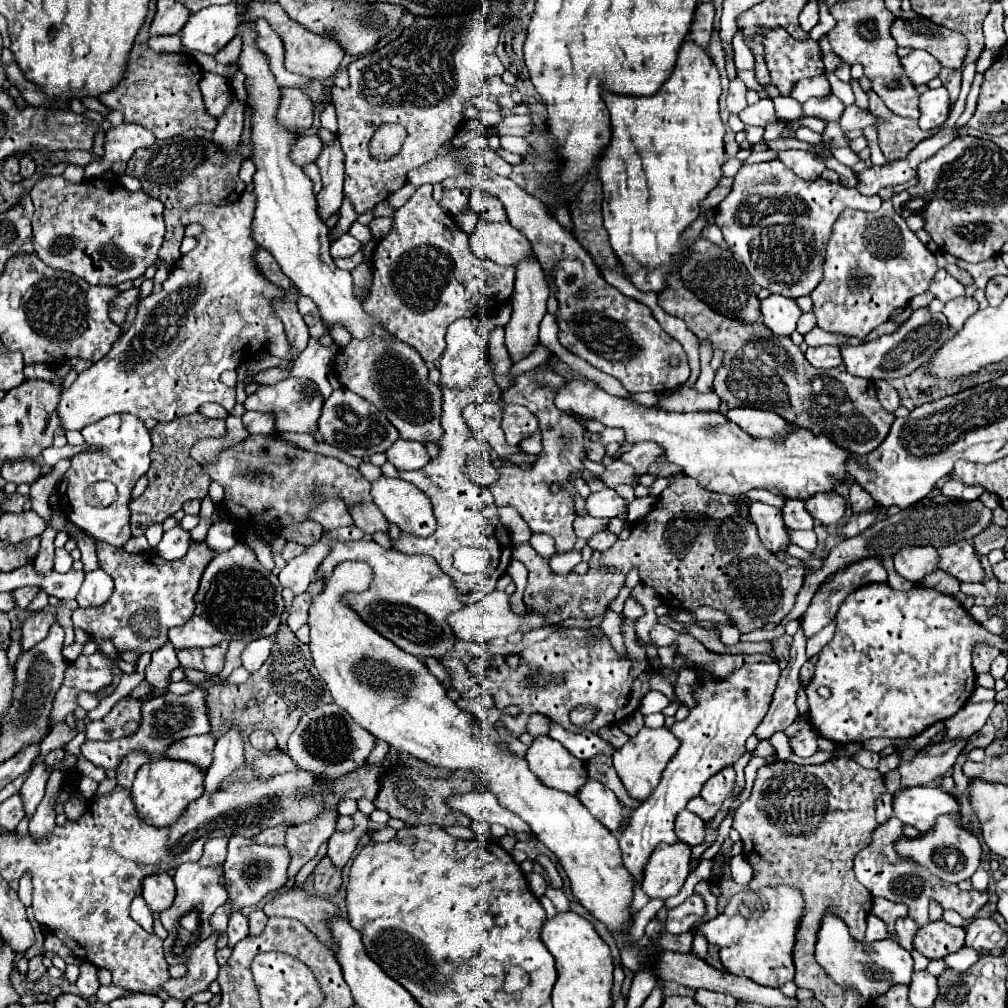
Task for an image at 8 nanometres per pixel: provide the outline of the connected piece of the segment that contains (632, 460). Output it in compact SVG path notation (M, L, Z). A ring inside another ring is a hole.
M639 442L629 452L625 452L621 456L621 460L629 462L637 470L637 474L645 474L647 466L651 462L655 462L659 456L663 456L663 452L659 450L659 446L655 446L653 442Z

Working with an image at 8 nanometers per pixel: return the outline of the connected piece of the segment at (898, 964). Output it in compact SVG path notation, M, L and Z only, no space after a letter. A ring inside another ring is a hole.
M827 910L821 920L815 944L815 960L833 982L843 988L855 990L861 998L879 998L879 994L885 994L891 986L909 984L913 974L913 958L909 950L903 950L897 944L895 938L887 936L871 944L853 940L849 926L837 914L833 914L833 910Z

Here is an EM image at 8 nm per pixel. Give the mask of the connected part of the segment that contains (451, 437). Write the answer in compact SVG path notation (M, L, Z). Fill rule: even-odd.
M487 366L485 376L489 380L481 384L471 384L467 390L447 390L443 388L443 416L441 416L441 426L445 430L443 440L439 442L441 454L439 458L431 460L425 468L415 470L415 472L401 472L401 478L423 490L435 510L437 518L437 530L429 538L417 538L413 534L401 534L399 540L393 540L393 548L405 554L429 554L435 558L435 562L441 566L441 570L451 576L459 588L459 594L465 604L475 604L479 602L485 594L495 590L497 580L505 574L509 562L511 562L511 538L507 528L499 522L497 516L497 506L493 502L493 494L487 488L477 486L469 476L463 474L463 464L465 460L475 454L473 448L473 434L467 430L467 422L463 422L463 408L473 402L497 402L499 400L499 386L495 382L493 370ZM455 552L457 559L454 559ZM484 560L485 561L482 561ZM482 565L481 573L478 572Z

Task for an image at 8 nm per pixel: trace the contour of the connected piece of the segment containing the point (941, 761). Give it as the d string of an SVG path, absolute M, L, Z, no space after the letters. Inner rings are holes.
M955 738L929 744L911 760L901 760L897 768L901 774L901 786L925 786L945 776L953 768L959 754L967 750L969 742L969 738Z

